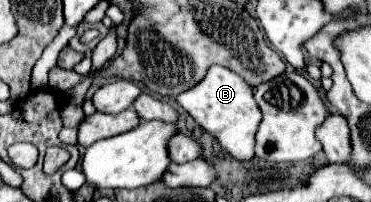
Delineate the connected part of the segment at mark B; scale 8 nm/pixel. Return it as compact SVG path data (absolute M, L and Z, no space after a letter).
M212 66L210 72L206 74L206 78L196 84L196 88L190 88L188 92L182 92L176 96L176 102L214 138L218 140L220 148L234 160L252 160L254 158L254 134L256 134L256 128L262 120L262 114L260 114L260 108L252 96L252 88L234 72L222 68L222 66Z

